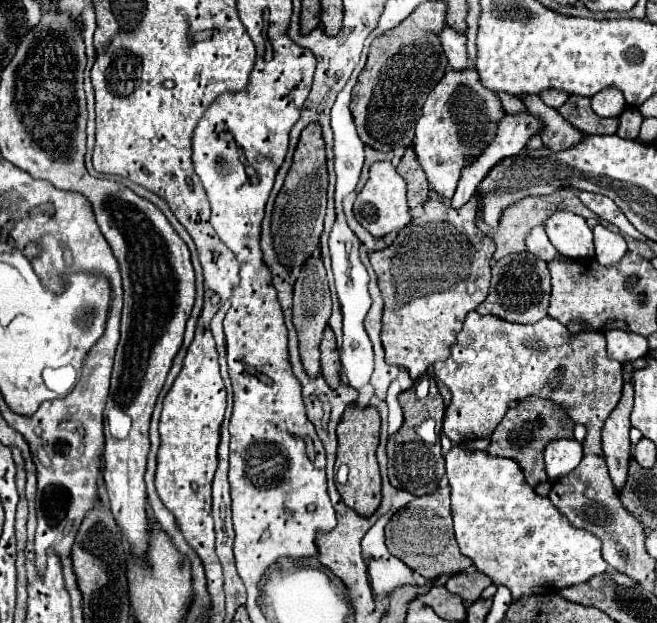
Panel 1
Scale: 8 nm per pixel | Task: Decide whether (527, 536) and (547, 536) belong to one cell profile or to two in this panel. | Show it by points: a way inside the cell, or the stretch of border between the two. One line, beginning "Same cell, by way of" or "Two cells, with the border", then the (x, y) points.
Same cell, by way of (534, 541)

